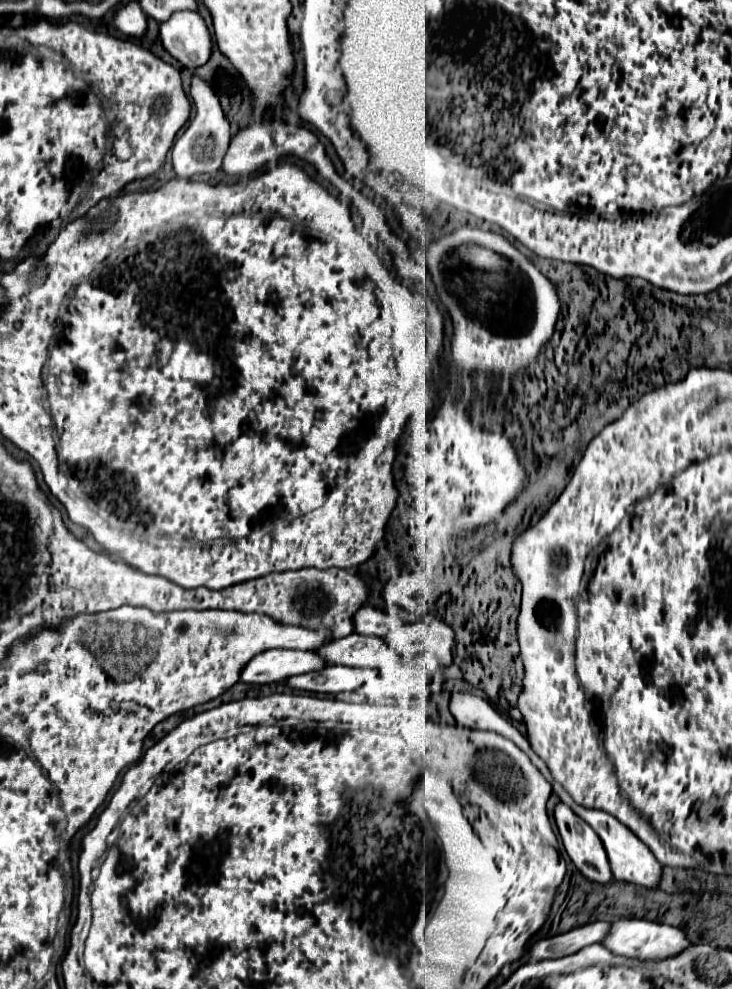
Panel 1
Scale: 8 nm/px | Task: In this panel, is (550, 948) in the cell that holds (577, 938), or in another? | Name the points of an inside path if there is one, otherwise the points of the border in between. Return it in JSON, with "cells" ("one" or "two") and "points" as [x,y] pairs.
{"cells":"one","points":[[563,946]]}

